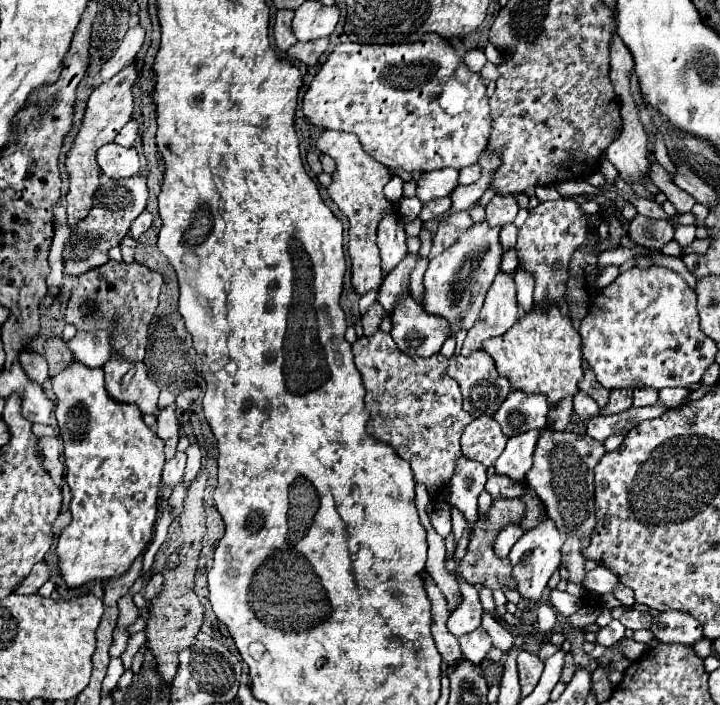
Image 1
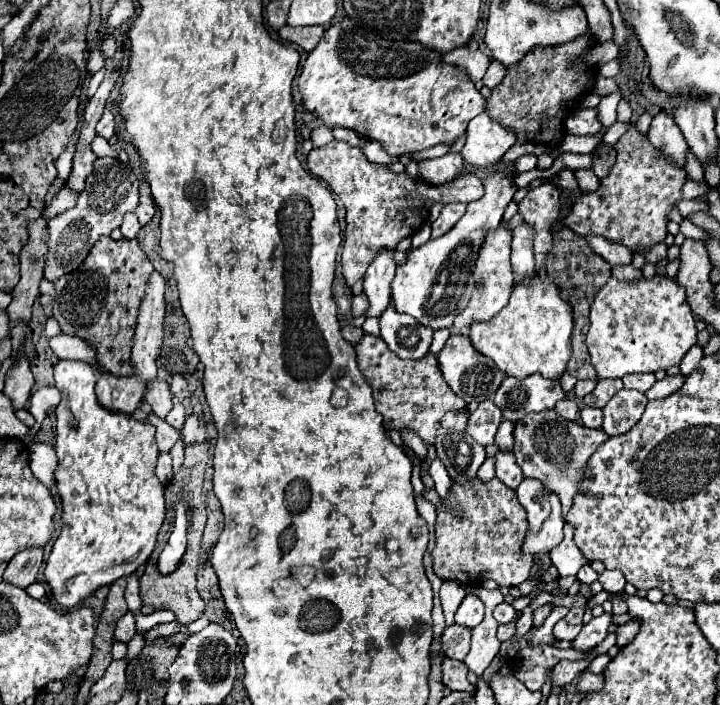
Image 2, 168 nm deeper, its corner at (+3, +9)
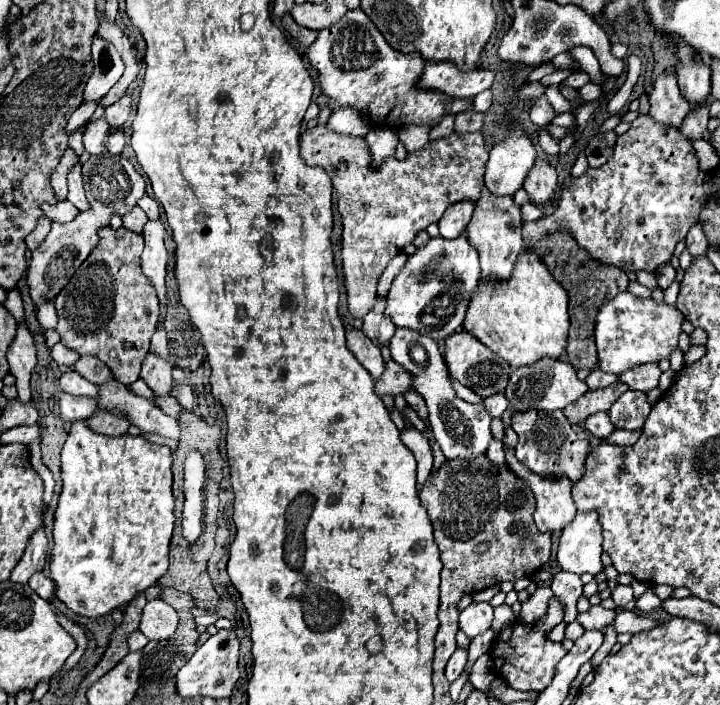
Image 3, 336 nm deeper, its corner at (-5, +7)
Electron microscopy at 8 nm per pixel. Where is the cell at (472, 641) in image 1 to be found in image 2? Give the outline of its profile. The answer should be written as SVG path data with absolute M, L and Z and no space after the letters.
M450 626L442 634L442 654L452 660L464 660L470 650L470 634L472 630L462 626Z

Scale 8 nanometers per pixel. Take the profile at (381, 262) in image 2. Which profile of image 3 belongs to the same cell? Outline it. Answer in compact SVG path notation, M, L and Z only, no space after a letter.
M378 296L376 298L376 304L372 306L372 310L364 316L364 326L362 326L362 332L374 340L378 346L380 344L388 344L392 334L394 334L394 324L392 320L388 320L384 316L384 304L386 304L386 298L384 296Z

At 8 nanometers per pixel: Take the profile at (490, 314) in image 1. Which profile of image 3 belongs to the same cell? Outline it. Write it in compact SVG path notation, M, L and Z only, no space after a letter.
M484 188L480 200L476 202L474 216L472 216L470 224L468 224L468 240L478 250L480 266L482 266L482 280L486 280L486 278L508 280L508 276L512 276L518 254L522 252L520 228L522 228L520 206L516 206L510 196L504 196L504 198L492 196Z

